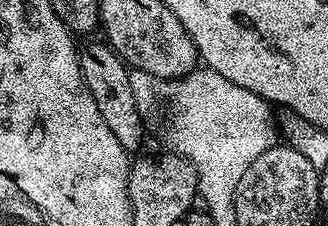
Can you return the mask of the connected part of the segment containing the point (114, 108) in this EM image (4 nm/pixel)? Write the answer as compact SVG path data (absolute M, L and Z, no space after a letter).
M105 40L81 43L78 46L78 59L84 84L88 84L92 92L92 100L96 100L96 108L100 108L100 116L104 116L108 129L115 134L116 140L120 140L122 147L127 152L134 152L134 149L141 144L146 130L142 127L144 116L140 108L136 108L136 96L132 96L131 67L114 53L110 43Z

